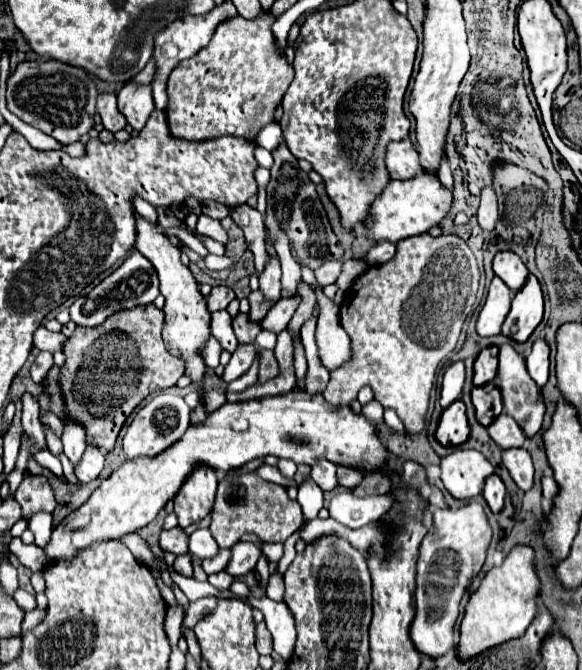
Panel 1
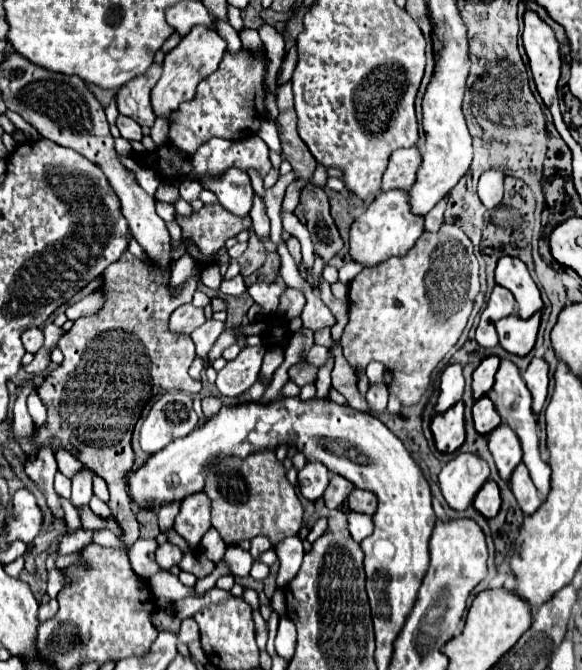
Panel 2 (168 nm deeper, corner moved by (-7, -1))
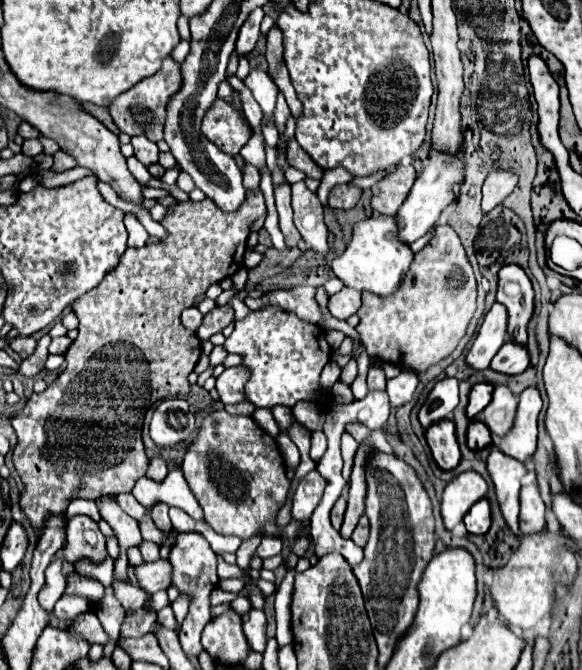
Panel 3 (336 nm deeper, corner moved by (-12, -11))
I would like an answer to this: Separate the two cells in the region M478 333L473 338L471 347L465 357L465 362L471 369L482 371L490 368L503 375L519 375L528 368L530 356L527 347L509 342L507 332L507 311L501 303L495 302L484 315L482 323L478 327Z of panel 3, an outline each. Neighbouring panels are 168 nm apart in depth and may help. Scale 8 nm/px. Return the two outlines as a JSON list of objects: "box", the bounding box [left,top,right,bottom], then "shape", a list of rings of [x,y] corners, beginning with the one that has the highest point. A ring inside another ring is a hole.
[{"box":[465,302,509,371],"shape":[[[497,302],[490,306],[477,331],[465,362],[471,369],[482,371],[489,368],[500,347],[509,341],[505,307]]]},{"box":[489,341,530,375],"shape":[[[506,341],[496,353],[489,368],[503,375],[519,375],[528,368],[530,356],[527,347]]]}]

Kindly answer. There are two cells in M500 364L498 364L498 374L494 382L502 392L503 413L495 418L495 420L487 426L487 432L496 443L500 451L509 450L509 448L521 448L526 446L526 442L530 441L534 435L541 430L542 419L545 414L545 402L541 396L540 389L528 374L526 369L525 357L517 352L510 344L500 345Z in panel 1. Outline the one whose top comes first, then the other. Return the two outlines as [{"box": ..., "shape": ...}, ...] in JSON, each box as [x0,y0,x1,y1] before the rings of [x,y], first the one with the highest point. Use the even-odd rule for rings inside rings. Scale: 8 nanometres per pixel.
[{"box":[494,344,545,441],"shape":[[[510,344],[499,347],[498,360],[500,360],[500,364],[498,364],[498,374],[496,374],[498,382],[494,382],[494,384],[498,387],[499,392],[502,392],[503,413],[518,423],[520,429],[524,430],[527,441],[530,441],[541,430],[542,419],[545,414],[545,402],[543,402],[540,389],[537,388],[528,374],[525,357],[522,357]]]},{"box":[487,413,526,451],"shape":[[[501,413],[487,426],[487,432],[500,451],[526,446],[526,435],[518,423],[506,413]]]}]

